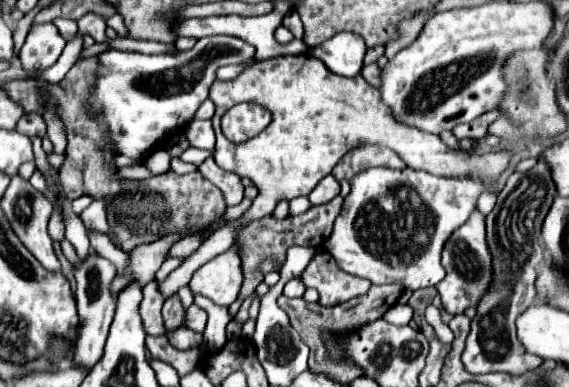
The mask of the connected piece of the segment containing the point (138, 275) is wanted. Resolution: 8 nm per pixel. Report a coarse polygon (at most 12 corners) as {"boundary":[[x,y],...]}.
{"boundary":[[168,234],[136,246],[110,290],[118,296],[130,282],[144,288],[178,242]]}

